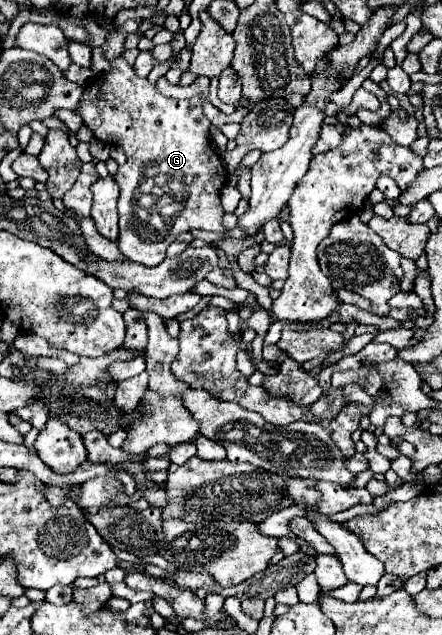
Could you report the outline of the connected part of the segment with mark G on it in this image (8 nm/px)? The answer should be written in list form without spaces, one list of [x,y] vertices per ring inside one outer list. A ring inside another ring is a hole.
[[[114,58],[110,60],[110,72],[96,76],[86,86],[76,114],[82,116],[84,126],[88,126],[98,140],[122,146],[126,152],[128,160],[114,176],[120,186],[118,248],[126,258],[144,266],[154,266],[162,262],[166,248],[180,232],[188,232],[192,228],[224,232],[224,208],[220,204],[220,188],[224,186],[224,180],[220,178],[218,184],[212,184],[210,172],[226,168],[210,146],[210,120],[202,112],[200,98],[164,98],[154,92],[154,84],[150,84],[148,78],[138,78],[124,58]],[[142,178],[152,178],[154,188],[162,188],[162,194],[168,196],[166,206],[148,210],[138,202],[142,196]],[[144,210],[146,224],[142,224]]]

